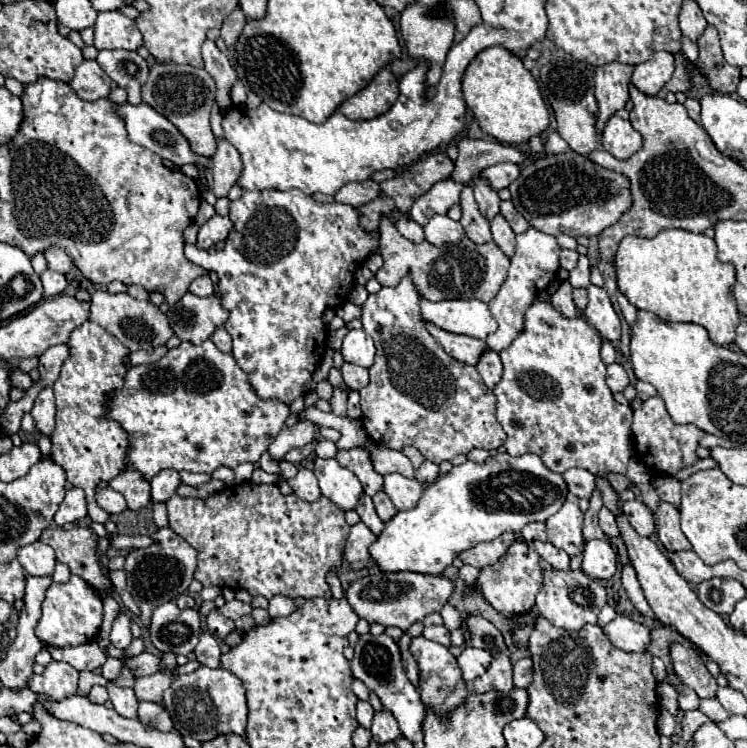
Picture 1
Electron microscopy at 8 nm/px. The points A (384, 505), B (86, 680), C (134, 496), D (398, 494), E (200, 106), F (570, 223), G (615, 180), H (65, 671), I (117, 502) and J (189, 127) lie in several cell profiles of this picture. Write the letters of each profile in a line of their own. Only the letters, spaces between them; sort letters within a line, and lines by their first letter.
A
B
C
D
E J
F G
H
I

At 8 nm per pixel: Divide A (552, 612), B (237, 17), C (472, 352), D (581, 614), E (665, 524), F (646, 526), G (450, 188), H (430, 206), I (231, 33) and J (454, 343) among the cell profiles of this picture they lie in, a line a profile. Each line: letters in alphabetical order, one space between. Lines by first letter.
A D
B I
C J
E
F
G H

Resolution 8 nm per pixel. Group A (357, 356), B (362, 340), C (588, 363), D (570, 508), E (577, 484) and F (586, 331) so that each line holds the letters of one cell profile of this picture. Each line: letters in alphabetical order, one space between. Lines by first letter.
A B
C F
D
E

